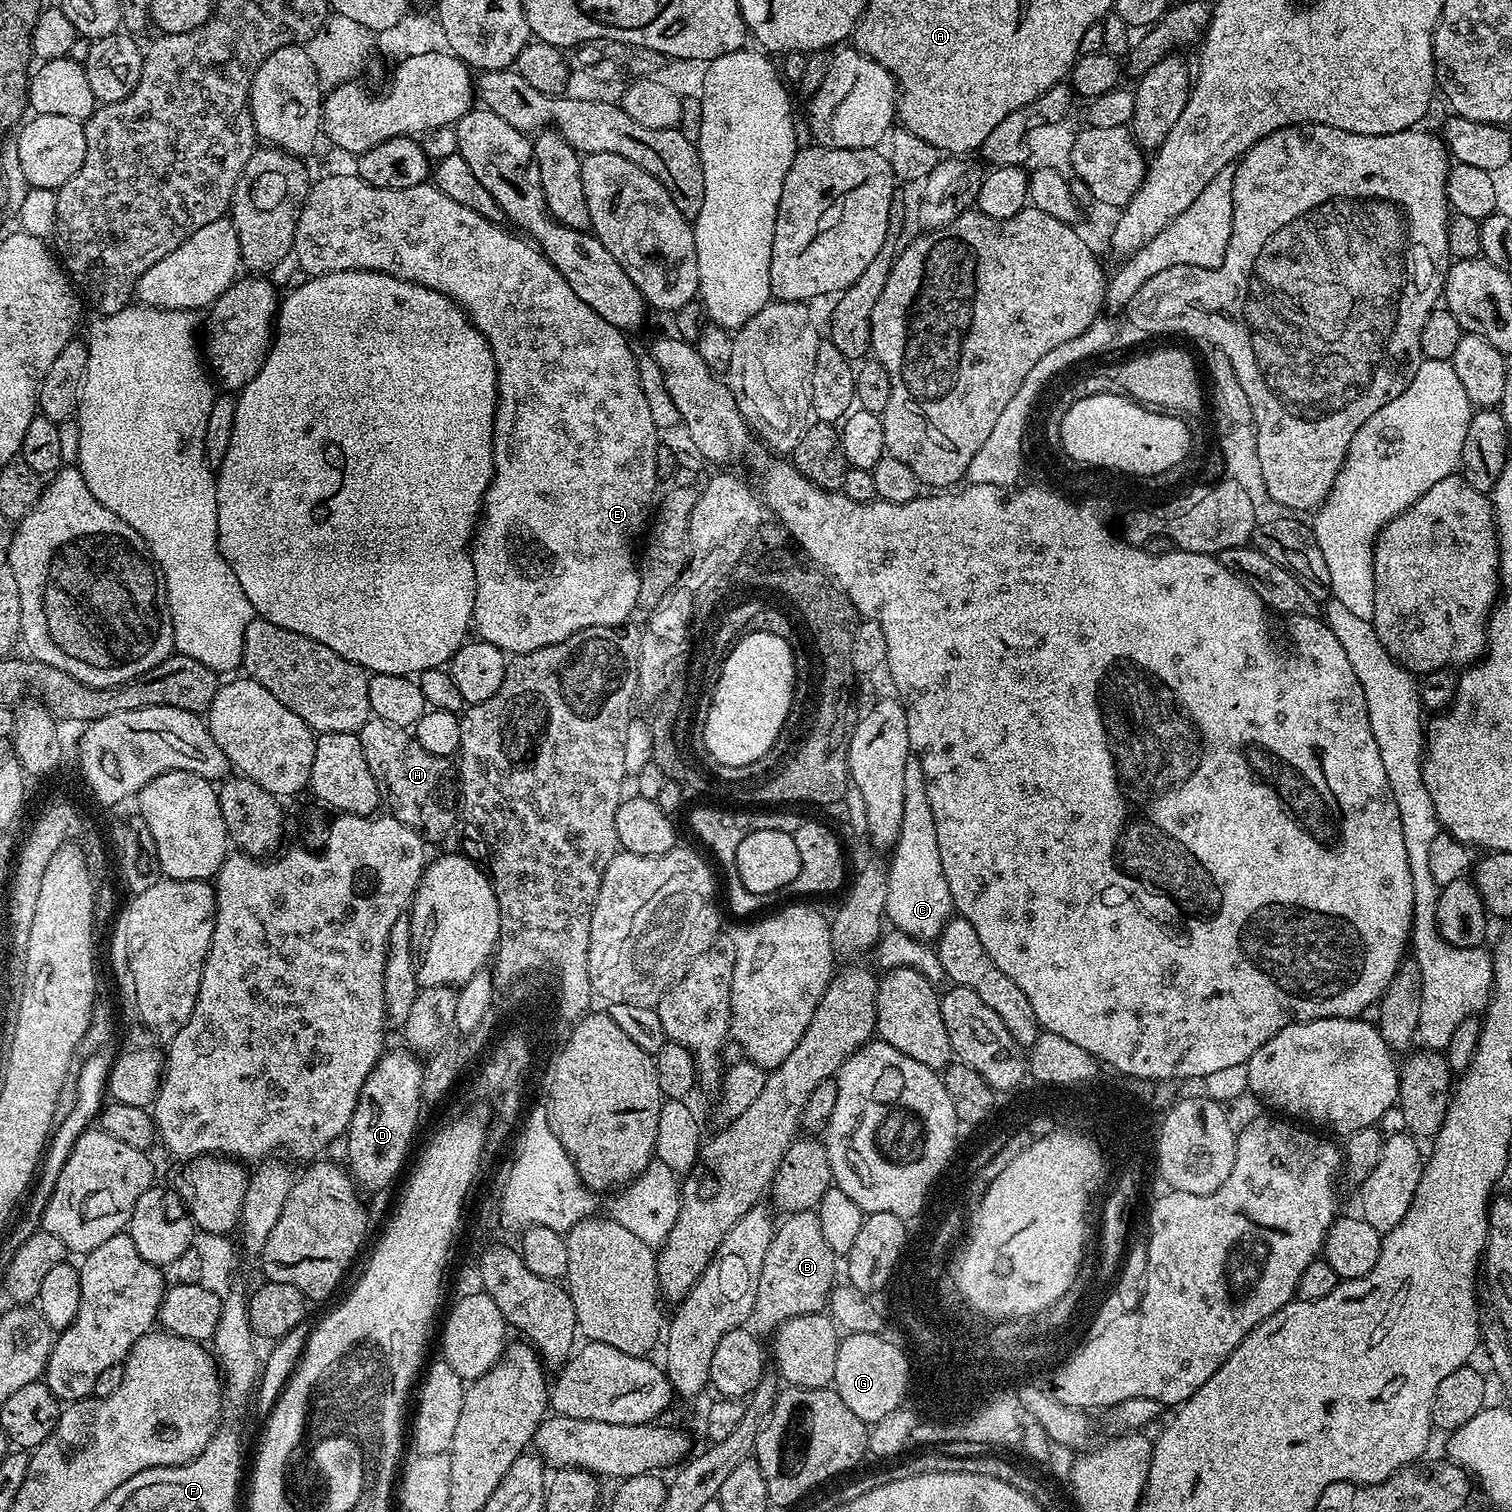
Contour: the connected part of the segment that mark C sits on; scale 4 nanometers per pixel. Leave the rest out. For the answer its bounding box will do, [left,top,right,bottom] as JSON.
[884,760,954,942]

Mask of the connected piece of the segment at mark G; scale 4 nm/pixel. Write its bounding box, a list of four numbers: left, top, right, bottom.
[833,1333,910,1425]

